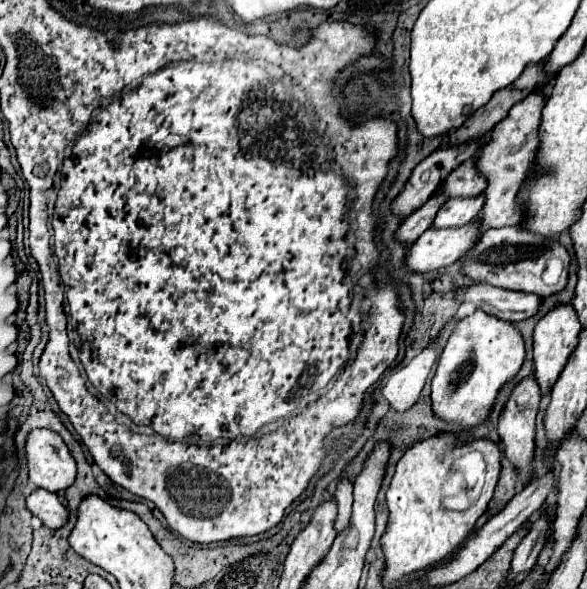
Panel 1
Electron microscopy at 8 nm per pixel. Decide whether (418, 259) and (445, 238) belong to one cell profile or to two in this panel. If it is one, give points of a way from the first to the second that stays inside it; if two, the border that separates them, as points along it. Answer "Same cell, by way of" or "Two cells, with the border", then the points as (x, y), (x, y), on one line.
Same cell, by way of (432, 249)

